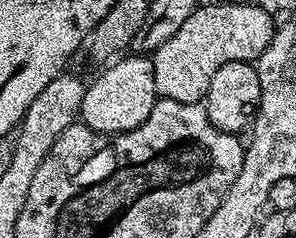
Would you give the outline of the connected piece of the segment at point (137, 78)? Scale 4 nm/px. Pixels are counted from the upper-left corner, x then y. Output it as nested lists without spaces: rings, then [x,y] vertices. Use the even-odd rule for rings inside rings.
[[[122,56],[111,61],[93,83],[87,85],[80,118],[85,125],[101,134],[123,134],[148,120],[156,101],[154,93],[154,64],[149,57]]]

